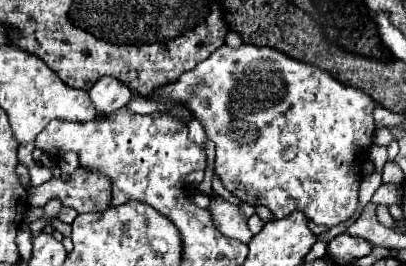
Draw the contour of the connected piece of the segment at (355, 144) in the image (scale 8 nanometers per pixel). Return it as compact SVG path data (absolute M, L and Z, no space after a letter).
M220 46L194 70L182 74L178 82L154 88L148 96L132 90L132 98L186 106L216 146L214 172L220 176L224 188L252 206L268 206L274 218L302 210L314 224L334 228L350 220L358 210L362 164L368 160L376 130L372 118L376 102L358 88L338 84L316 66L294 60L268 46Z

